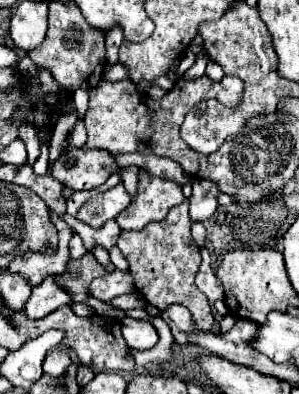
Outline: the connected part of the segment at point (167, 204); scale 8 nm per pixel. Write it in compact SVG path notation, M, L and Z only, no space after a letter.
M139 171L137 195L131 199L131 205L115 217L121 229L139 231L153 221L167 217L169 209L183 203L181 185L173 179L153 177L147 171Z

